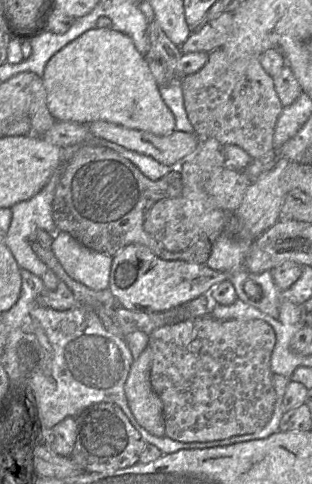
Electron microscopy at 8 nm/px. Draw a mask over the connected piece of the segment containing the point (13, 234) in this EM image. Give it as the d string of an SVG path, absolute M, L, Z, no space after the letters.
M60 153L59 164L44 188L30 199L19 202L11 207L12 218L9 229L4 234L4 243L13 254L20 269L26 269L38 277L41 277L48 270L48 267L34 253L32 243L37 239L38 230L45 230L53 239L55 239L59 233L53 220L53 200L57 184L67 166L67 162L61 161Z

